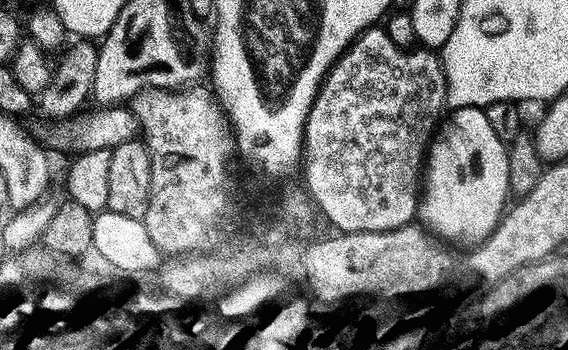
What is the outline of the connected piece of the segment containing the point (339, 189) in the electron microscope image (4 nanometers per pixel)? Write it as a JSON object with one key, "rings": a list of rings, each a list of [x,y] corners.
{"rings":[[[373,22],[368,28],[358,34],[349,44],[340,58],[334,62],[328,74],[325,76],[319,92],[308,111],[308,120],[305,126],[305,134],[302,138],[301,158],[298,167],[299,174],[304,175],[302,184],[310,189],[322,202],[322,206],[328,211],[329,217],[341,224],[341,229],[352,232],[383,232],[385,228],[403,226],[413,219],[420,211],[421,197],[424,195],[425,176],[428,168],[428,156],[435,144],[436,136],[443,127],[445,120],[450,115],[450,109],[454,104],[455,87],[452,83],[451,64],[448,61],[448,53],[443,47],[428,44],[422,39],[416,39],[412,46],[404,46],[399,41],[394,41],[387,23]]]}

